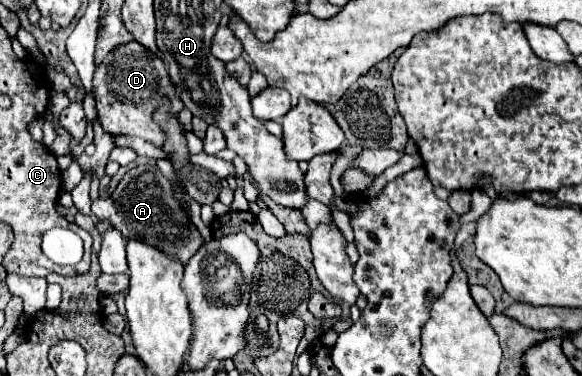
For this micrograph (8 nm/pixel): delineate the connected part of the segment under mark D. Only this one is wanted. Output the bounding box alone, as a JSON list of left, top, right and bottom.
[93,41,183,147]

